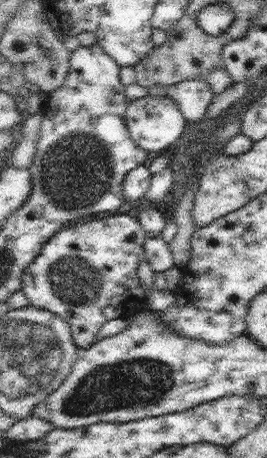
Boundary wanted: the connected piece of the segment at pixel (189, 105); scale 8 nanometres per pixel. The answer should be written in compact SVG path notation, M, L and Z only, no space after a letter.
M189 78L169 87L169 95L173 96L191 121L203 121L217 97L210 80Z

